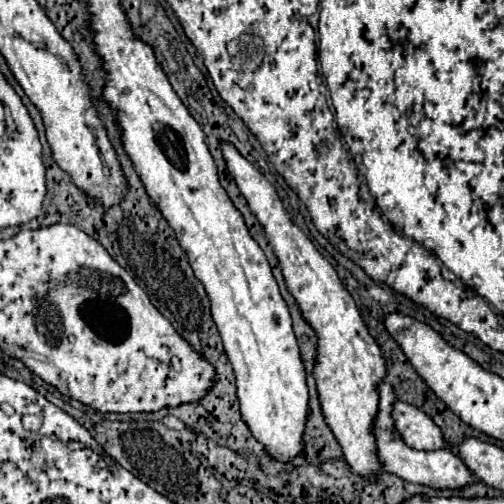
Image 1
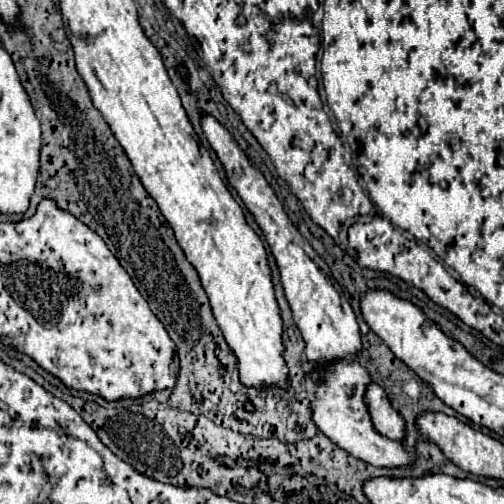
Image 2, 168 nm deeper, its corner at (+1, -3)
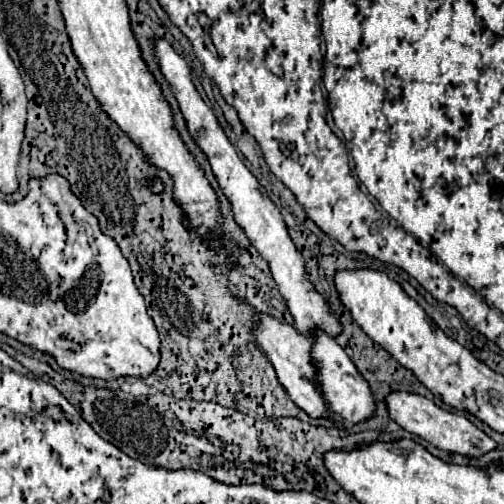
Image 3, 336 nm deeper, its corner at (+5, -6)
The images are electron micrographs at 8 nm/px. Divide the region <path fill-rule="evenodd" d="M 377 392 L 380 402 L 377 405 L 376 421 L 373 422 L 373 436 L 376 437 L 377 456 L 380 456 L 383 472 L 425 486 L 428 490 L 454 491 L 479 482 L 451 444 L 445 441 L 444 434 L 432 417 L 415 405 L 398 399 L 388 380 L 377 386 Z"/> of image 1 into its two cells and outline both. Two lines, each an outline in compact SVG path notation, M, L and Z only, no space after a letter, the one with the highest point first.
M390 381L381 382L377 386L377 392L379 392L380 402L377 405L376 421L373 422L373 436L376 437L377 456L380 456L383 472L396 475L409 483L425 486L428 490L433 488L454 491L479 482L454 449L422 451L409 447L397 432L393 420L393 402L396 402L398 398Z
M398 399L393 402L393 420L396 430L409 447L422 451L453 449L432 417L413 404Z

